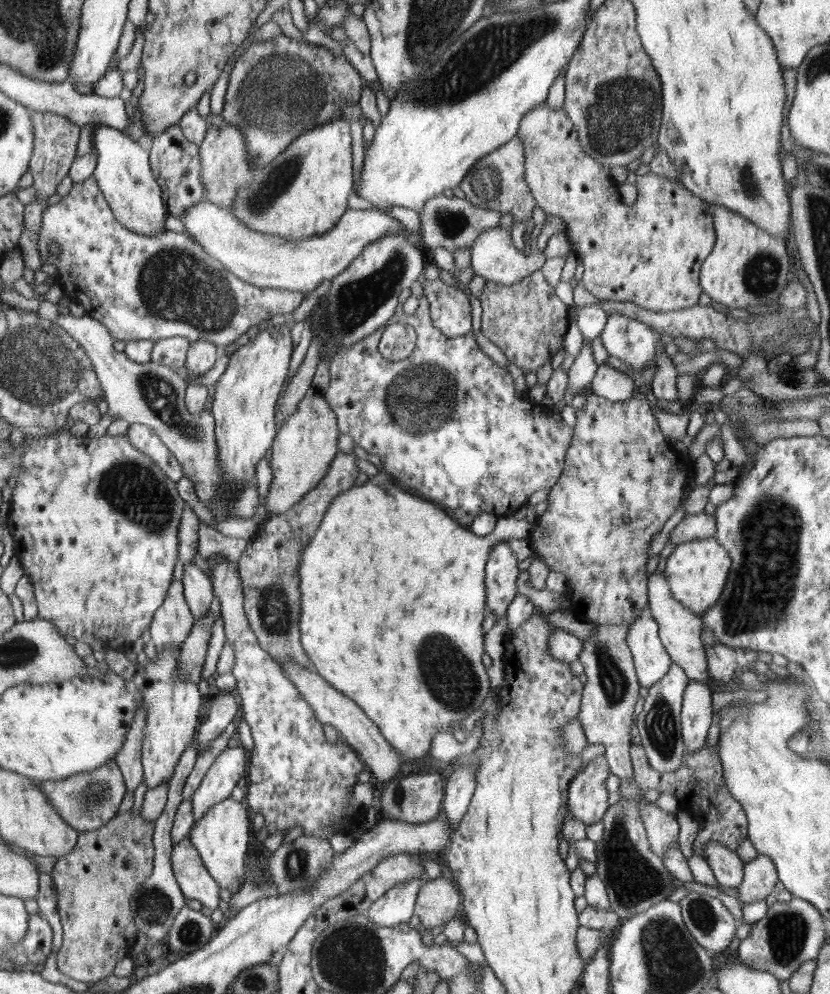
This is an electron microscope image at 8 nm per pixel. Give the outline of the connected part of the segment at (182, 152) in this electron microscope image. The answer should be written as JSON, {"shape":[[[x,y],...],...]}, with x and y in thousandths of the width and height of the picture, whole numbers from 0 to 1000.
{"shape":[[[208,125],[204,131],[199,131],[194,137],[187,137],[180,145],[180,163],[184,171],[184,179],[189,181],[189,187],[196,191],[199,207],[204,207],[204,215],[213,221],[218,221],[220,213],[245,203],[245,187],[240,183],[240,149],[235,145],[228,145],[213,125]]]}

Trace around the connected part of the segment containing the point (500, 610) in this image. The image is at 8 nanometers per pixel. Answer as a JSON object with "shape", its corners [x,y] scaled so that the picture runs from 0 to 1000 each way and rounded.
{"shape":[[[604,545],[594,549],[584,567],[584,608],[587,618],[596,618],[599,624],[604,624],[604,620],[611,618],[613,608],[623,600],[623,577],[623,563],[613,547]]]}

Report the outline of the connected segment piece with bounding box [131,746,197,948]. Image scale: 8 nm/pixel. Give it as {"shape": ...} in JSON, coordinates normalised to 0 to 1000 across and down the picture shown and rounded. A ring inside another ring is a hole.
{"shape":[[[225,751],[216,765],[213,765],[213,771],[211,771],[211,777],[206,781],[206,785],[201,787],[201,809],[199,809],[199,815],[194,817],[194,821],[187,825],[187,837],[184,837],[184,853],[187,853],[187,863],[184,863],[184,879],[167,891],[167,895],[163,897],[160,905],[158,905],[158,920],[165,928],[165,938],[175,940],[180,952],[187,952],[187,950],[194,950],[199,954],[199,946],[204,942],[204,936],[206,936],[206,930],[211,926],[211,920],[223,911],[223,901],[211,885],[211,879],[208,879],[208,873],[206,873],[206,855],[208,855],[208,847],[206,847],[206,833],[208,833],[208,825],[211,825],[211,819],[213,819],[213,813],[216,809],[220,807],[220,789],[228,781],[228,777],[233,775],[235,771],[235,765],[237,765],[237,753],[235,751]]]}

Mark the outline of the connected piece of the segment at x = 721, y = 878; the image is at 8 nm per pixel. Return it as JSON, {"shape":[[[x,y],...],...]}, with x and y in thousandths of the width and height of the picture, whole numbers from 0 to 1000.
{"shape":[[[854,847],[849,853],[849,859],[845,861],[857,877],[861,879],[861,885],[866,887],[866,893],[890,893],[895,887],[895,867],[888,863],[883,855],[878,855],[871,849]]]}

